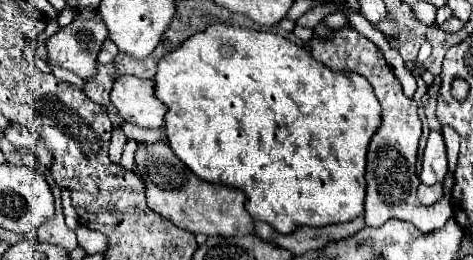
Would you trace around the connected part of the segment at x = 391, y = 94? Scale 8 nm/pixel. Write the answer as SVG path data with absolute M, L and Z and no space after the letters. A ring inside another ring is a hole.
M350 26L338 28L324 38L314 36L308 40L306 46L316 60L330 66L332 70L350 68L366 76L382 106L382 124L372 136L368 146L368 156L366 156L368 186L366 186L366 200L364 200L364 222L368 226L382 226L388 218L400 218L400 220L412 222L422 232L440 230L446 224L446 220L450 220L453 216L451 199L443 196L434 205L427 207L420 206L420 202L416 202L416 188L420 184L416 176L416 152L418 152L418 140L422 134L418 106L412 98L404 96L402 84L396 78L394 70L386 64L382 50L372 40L368 40L366 36L362 36L358 30Z

